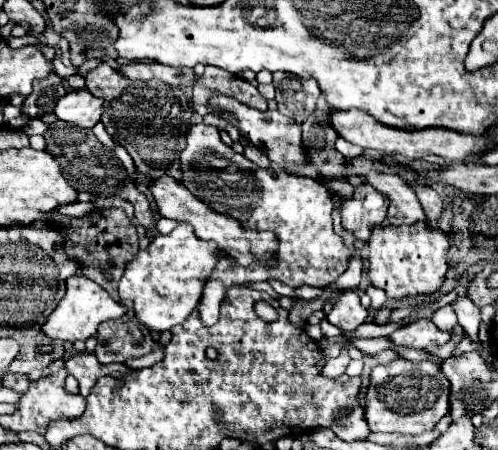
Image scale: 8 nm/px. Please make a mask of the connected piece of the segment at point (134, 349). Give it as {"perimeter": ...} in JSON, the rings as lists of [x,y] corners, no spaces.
{"perimeter":[[[130,305],[126,307],[126,317],[104,321],[98,327],[98,345],[94,355],[102,363],[126,363],[132,357],[144,357],[152,353],[152,335],[146,329],[138,329],[138,323],[134,321],[134,311],[130,309]]]}

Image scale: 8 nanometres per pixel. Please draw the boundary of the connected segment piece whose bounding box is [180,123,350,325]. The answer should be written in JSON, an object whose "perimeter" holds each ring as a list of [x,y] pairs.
{"perimeter":[[[198,123],[186,133],[186,149],[182,151],[182,183],[200,201],[240,221],[248,231],[272,231],[278,237],[278,251],[274,263],[252,263],[248,267],[232,265],[230,259],[220,257],[212,275],[204,285],[204,295],[198,305],[204,325],[218,321],[220,303],[228,287],[244,285],[248,281],[278,279],[286,285],[298,287],[302,283],[312,287],[326,287],[336,281],[348,267],[350,251],[342,237],[332,229],[332,199],[322,183],[292,173],[274,173],[258,169],[244,155],[236,153],[220,139],[220,131],[212,125]]]}

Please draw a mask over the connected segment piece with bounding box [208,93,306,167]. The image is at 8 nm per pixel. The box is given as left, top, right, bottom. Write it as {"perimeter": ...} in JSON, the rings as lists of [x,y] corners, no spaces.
{"perimeter":[[[214,93],[210,97],[208,107],[218,113],[236,115],[238,129],[248,139],[248,143],[254,145],[256,149],[260,149],[276,167],[292,167],[292,165],[306,163],[306,151],[300,141],[300,125],[294,119],[282,115],[280,111],[270,111],[270,109],[258,111],[258,109],[250,109],[248,105],[236,105],[236,101],[230,101],[230,97],[222,97],[220,93]]]}

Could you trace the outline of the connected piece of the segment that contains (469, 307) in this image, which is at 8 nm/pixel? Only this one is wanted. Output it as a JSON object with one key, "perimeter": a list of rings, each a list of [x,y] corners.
{"perimeter":[[[462,297],[454,301],[454,311],[458,315],[458,323],[462,325],[462,329],[474,339],[475,343],[480,342],[478,338],[478,325],[480,325],[480,307],[470,299],[470,297]]]}

